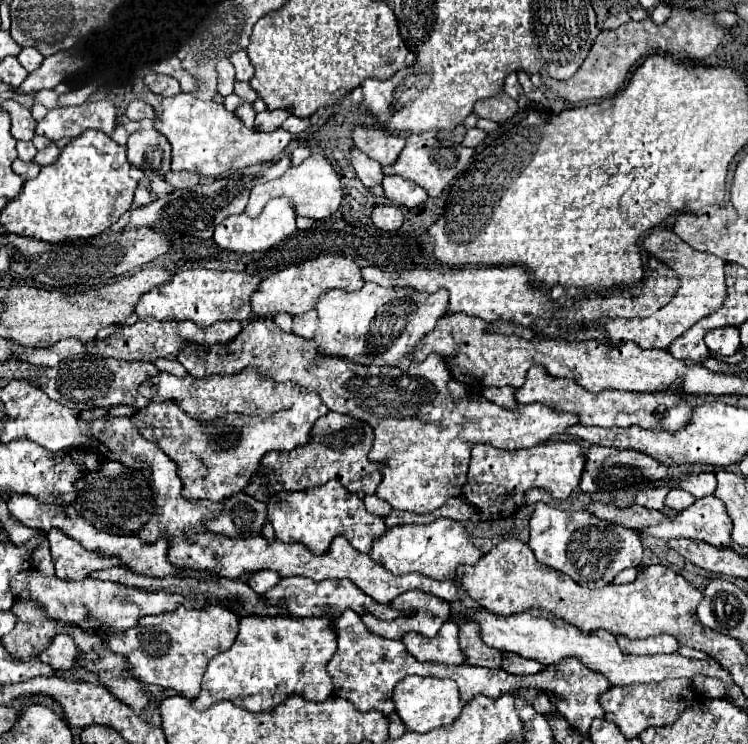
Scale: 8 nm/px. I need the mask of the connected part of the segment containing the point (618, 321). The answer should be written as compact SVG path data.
M656 230L648 234L642 242L642 248L658 258L660 262L666 262L678 276L680 276L680 288L674 294L674 298L654 312L650 318L604 318L602 322L594 322L594 328L602 328L606 332L604 344L608 346L620 346L622 342L636 342L640 348L662 348L666 350L672 340L682 336L688 328L692 328L698 320L714 314L716 310L722 308L726 300L726 284L724 284L724 260L698 252L692 246L688 246L682 238L678 238L672 230Z

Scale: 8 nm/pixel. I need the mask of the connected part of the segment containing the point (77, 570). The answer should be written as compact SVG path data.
M58 528L50 530L46 536L50 542L50 552L52 552L56 570L62 572L64 580L82 580L92 570L118 566L118 560L102 558L100 554L84 550L78 542L74 542L72 538L66 538L66 534L62 534L62 530Z

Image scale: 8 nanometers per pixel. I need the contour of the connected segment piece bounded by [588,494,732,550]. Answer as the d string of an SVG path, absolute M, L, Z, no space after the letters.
M714 494L698 498L692 506L684 508L676 516L666 516L658 510L650 510L650 508L644 508L644 506L638 506L638 504L630 506L630 508L616 508L616 506L610 506L610 504L596 502L596 504L590 504L588 510L592 514L598 514L598 518L602 518L606 522L614 522L614 524L620 524L620 526L626 526L626 528L632 528L632 530L640 530L640 532L656 536L664 542L668 542L672 538L692 538L692 540L698 540L698 542L708 542L712 546L716 546L718 550L730 550L732 520L726 512L724 502L720 498L716 498Z

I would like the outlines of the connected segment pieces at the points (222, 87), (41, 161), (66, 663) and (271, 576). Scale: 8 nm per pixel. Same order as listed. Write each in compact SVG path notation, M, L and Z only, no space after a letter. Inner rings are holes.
M228 58L220 60L216 64L216 72L218 72L218 92L222 96L228 96L234 92L234 66L230 64Z
M52 144L52 146L48 146L46 150L38 152L36 158L34 158L34 162L36 162L38 166L48 166L48 164L52 164L58 156L60 156L60 150L56 148L56 144Z
M62 632L52 638L50 646L46 650L42 650L42 654L38 658L42 662L54 666L56 670L70 670L74 656L78 656L78 646L68 632Z
M260 570L260 572L256 572L256 574L248 580L248 586L250 586L256 594L266 594L266 592L272 590L280 580L282 580L280 574L276 574L274 570Z

